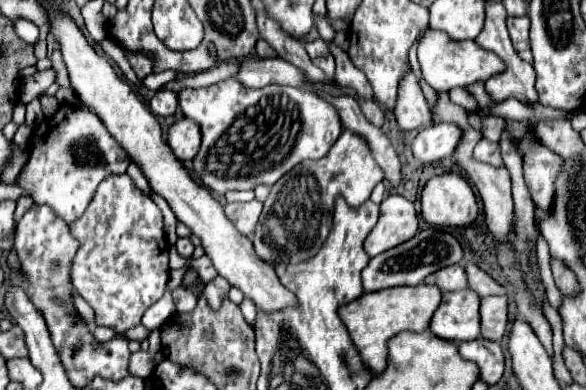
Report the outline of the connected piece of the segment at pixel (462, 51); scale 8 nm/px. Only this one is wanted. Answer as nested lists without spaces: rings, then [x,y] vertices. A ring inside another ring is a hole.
[[[427,29],[417,45],[417,57],[423,71],[423,79],[435,89],[435,91],[449,91],[453,87],[465,87],[473,81],[487,81],[493,73],[503,71],[503,63],[497,55],[483,51],[475,45],[475,41],[453,41],[445,31]]]

